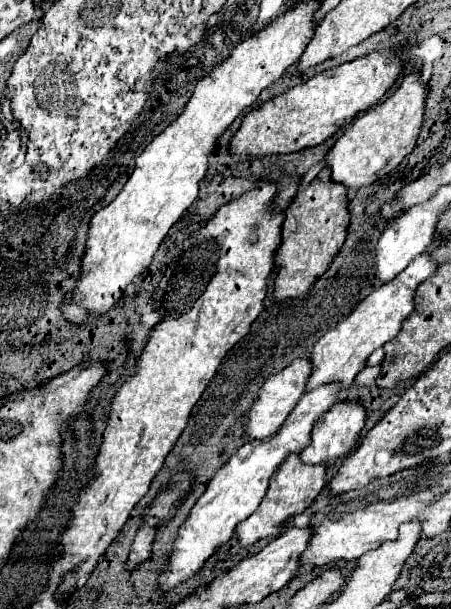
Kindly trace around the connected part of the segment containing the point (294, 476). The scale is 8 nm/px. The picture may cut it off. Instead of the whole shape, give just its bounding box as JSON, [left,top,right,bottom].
[237,454,327,548]

